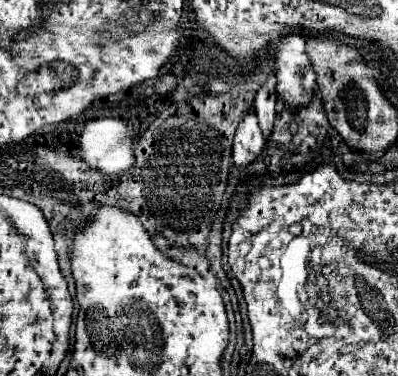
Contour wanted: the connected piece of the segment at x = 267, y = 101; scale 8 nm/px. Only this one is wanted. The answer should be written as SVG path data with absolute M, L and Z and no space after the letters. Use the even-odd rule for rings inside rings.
M271 75L263 87L259 89L257 97L255 97L255 115L259 119L259 127L265 135L265 139L271 137L273 131L273 123L275 123L275 103L277 103L277 95L275 95L275 75Z

